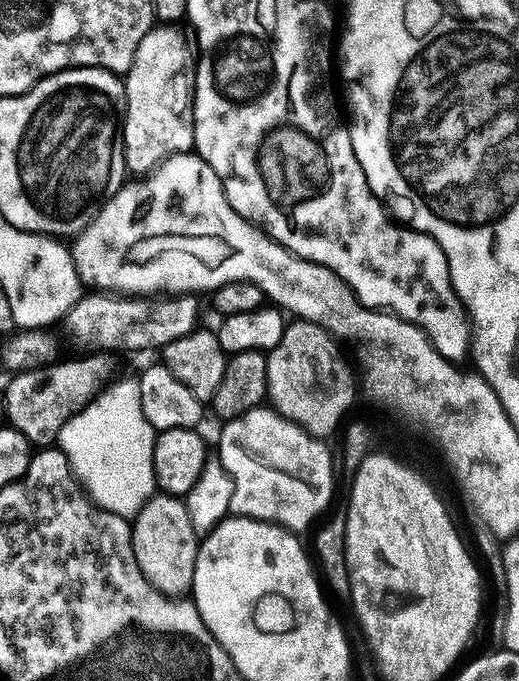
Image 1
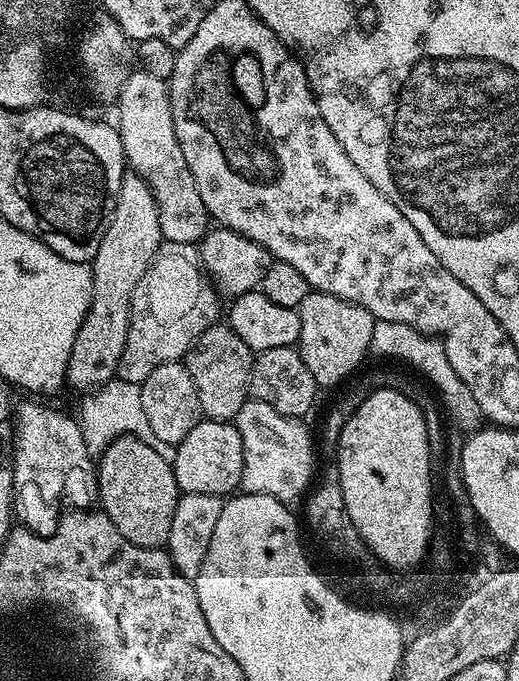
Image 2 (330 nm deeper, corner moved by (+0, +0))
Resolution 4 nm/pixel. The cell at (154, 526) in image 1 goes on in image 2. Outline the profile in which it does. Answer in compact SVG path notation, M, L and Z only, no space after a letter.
M120 436L99 457L99 507L114 522L118 534L134 542L134 546L160 550L167 545L170 522L174 522L176 502L181 495L171 463L137 436Z

